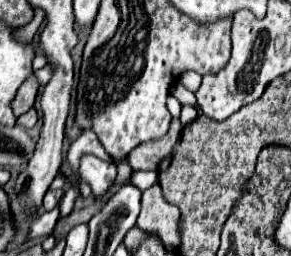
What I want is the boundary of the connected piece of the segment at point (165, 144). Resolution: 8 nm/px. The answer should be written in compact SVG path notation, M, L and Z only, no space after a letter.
M172 118L170 122L170 132L166 136L162 136L160 140L152 140L152 142L144 142L140 144L136 150L132 150L128 154L128 164L134 172L138 170L156 170L158 164L172 152L178 134L182 130L182 124L178 118Z

